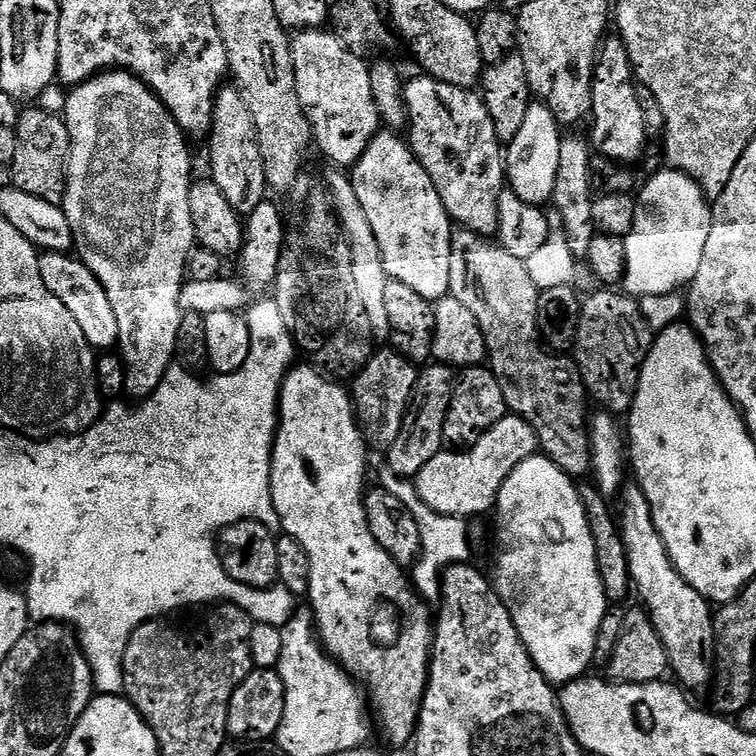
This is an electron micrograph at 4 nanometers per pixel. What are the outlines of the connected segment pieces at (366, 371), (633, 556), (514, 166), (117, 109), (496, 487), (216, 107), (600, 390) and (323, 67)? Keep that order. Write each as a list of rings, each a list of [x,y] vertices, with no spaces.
[[[395,350],[377,351],[365,362],[364,367],[356,373],[350,384],[352,406],[356,410],[356,419],[365,441],[369,445],[384,444],[391,446],[402,430],[404,416],[412,402],[412,391],[416,385],[418,368],[413,361],[400,355]]]
[[[627,485],[623,489],[623,496],[620,512],[618,508],[618,523],[620,537],[626,546],[632,586],[635,595],[640,595],[639,603],[646,609],[660,641],[664,644],[671,675],[676,675],[675,679],[685,689],[704,688],[707,684],[709,687],[714,680],[716,655],[716,635],[712,630],[713,609],[709,601],[698,594],[694,586],[687,584],[682,574],[678,574],[678,570],[672,567],[670,554],[654,526],[650,502],[646,502],[646,494],[642,494],[640,486]]]
[[[532,102],[528,105],[528,113],[522,120],[522,126],[514,138],[507,141],[504,166],[506,169],[507,187],[522,202],[544,206],[554,194],[554,182],[558,178],[558,158],[562,139],[561,125],[557,124],[552,111],[544,104]]]
[[[109,70],[107,72],[101,72],[92,77],[90,80],[77,83],[76,89],[67,93],[67,100],[65,102],[65,108],[62,113],[62,119],[66,127],[68,127],[68,133],[70,134],[70,150],[68,151],[68,189],[64,195],[63,209],[66,214],[66,218],[69,219],[69,224],[73,230],[73,238],[75,240],[75,251],[78,253],[79,259],[84,261],[85,266],[91,270],[94,274],[94,278],[98,278],[98,282],[102,282],[102,290],[106,290],[106,298],[110,298],[110,310],[114,310],[114,318],[118,318],[118,334],[120,335],[118,341],[118,355],[123,360],[126,366],[126,386],[124,387],[125,393],[130,397],[133,396],[133,401],[139,402],[148,396],[154,394],[154,390],[162,382],[162,378],[166,374],[166,370],[173,367],[174,357],[176,354],[176,343],[178,342],[178,326],[180,325],[180,318],[182,311],[179,306],[179,294],[180,288],[183,287],[186,281],[186,269],[189,267],[189,256],[192,255],[194,245],[196,244],[196,231],[194,230],[194,218],[190,218],[190,190],[192,189],[192,182],[194,179],[192,172],[192,156],[188,153],[189,141],[186,139],[185,133],[181,132],[180,127],[176,125],[176,119],[168,113],[168,108],[161,100],[156,97],[151,88],[147,84],[143,84],[140,79],[133,76],[130,72],[123,70]]]
[[[506,415],[486,434],[478,438],[476,444],[467,450],[441,450],[414,477],[416,490],[422,502],[438,514],[450,514],[465,518],[480,518],[483,512],[491,513],[496,507],[496,499],[510,474],[526,458],[537,455],[536,435],[521,416]]]
[[[221,87],[212,101],[212,130],[207,137],[208,156],[212,159],[210,178],[222,190],[222,195],[241,218],[247,218],[266,199],[269,191],[266,170],[262,166],[260,143],[254,130],[254,118],[250,118],[250,109],[239,88]]]
[[[598,290],[588,301],[579,305],[579,321],[574,343],[574,359],[591,399],[609,413],[622,416],[632,407],[636,396],[641,366],[651,348],[652,331],[640,313],[639,303],[620,290]]]
[[[300,30],[291,37],[292,41],[292,61],[294,62],[294,78],[296,79],[296,89],[298,98],[304,107],[304,113],[308,116],[308,121],[312,127],[312,138],[315,147],[320,147],[320,152],[326,159],[340,170],[351,169],[360,161],[360,156],[364,153],[364,147],[369,144],[375,137],[376,133],[381,131],[382,121],[379,114],[379,107],[376,105],[374,94],[371,92],[371,74],[369,65],[364,65],[364,56],[354,53],[328,30]]]

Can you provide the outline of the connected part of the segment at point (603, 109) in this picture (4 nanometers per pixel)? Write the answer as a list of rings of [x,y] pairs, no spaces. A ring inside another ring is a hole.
[[[608,38],[601,43],[596,57],[596,69],[590,73],[590,83],[592,85],[590,144],[595,155],[605,156],[620,164],[635,165],[635,160],[643,154],[644,147],[650,143],[650,137],[642,118],[642,106],[638,106],[632,63],[626,46],[619,38],[612,40]]]

